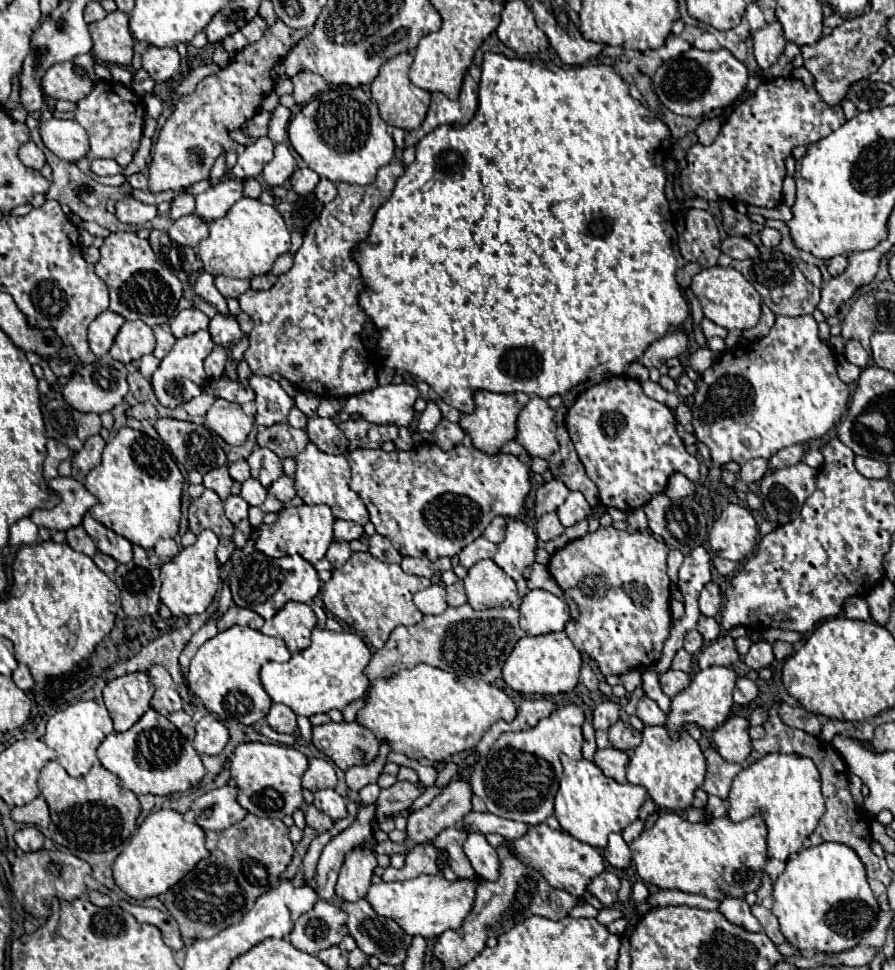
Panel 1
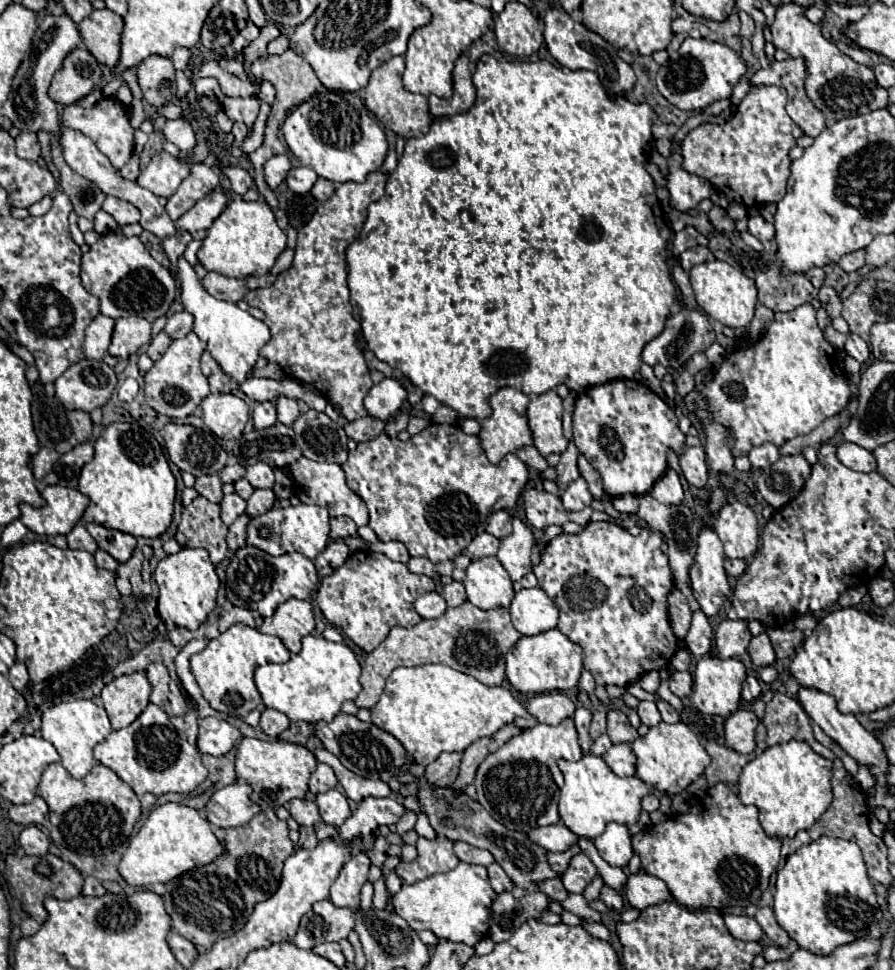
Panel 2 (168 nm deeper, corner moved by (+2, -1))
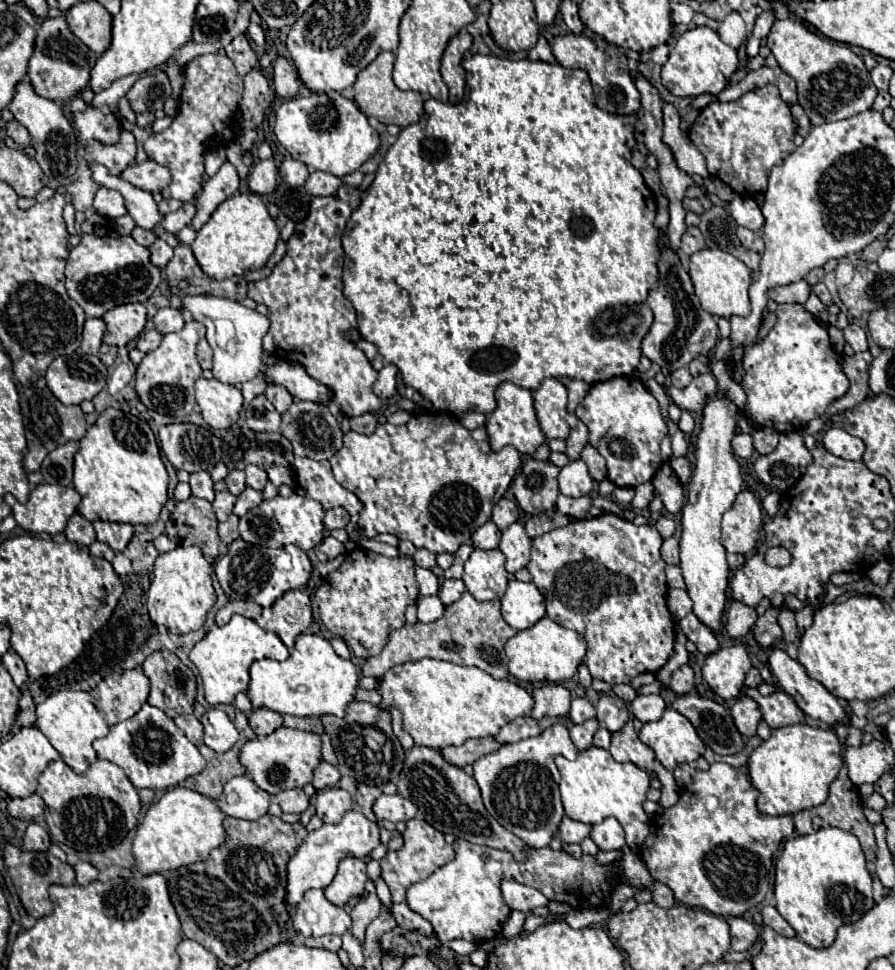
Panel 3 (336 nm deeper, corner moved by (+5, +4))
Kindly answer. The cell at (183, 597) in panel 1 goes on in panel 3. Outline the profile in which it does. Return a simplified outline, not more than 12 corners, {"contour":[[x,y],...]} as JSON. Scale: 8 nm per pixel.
{"contour":[[179,545],[155,561],[147,609],[171,633],[215,605],[211,563]]}

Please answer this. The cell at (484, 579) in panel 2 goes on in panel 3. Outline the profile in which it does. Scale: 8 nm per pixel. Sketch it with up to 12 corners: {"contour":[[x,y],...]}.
{"contour":[[475,549],[463,583],[477,601],[501,599],[505,555]]}

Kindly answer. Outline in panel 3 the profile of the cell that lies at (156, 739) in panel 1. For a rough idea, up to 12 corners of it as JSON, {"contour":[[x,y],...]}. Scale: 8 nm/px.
{"contour":[[145,703],[93,743],[137,789],[175,787],[199,749]]}

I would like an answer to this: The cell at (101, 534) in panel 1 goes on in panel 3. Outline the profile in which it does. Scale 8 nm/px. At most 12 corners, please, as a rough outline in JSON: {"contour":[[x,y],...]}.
{"contour":[[93,521],[97,541],[123,551],[133,525]]}

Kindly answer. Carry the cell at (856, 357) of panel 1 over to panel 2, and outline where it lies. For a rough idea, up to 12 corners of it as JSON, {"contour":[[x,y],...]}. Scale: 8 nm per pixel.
{"contour":[[848,334],[846,352],[858,362],[870,358],[870,348],[860,336]]}

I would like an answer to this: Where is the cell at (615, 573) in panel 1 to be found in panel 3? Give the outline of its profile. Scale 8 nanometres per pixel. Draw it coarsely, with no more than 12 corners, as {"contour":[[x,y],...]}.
{"contour":[[611,513],[533,539],[593,679],[673,655],[663,539]]}

